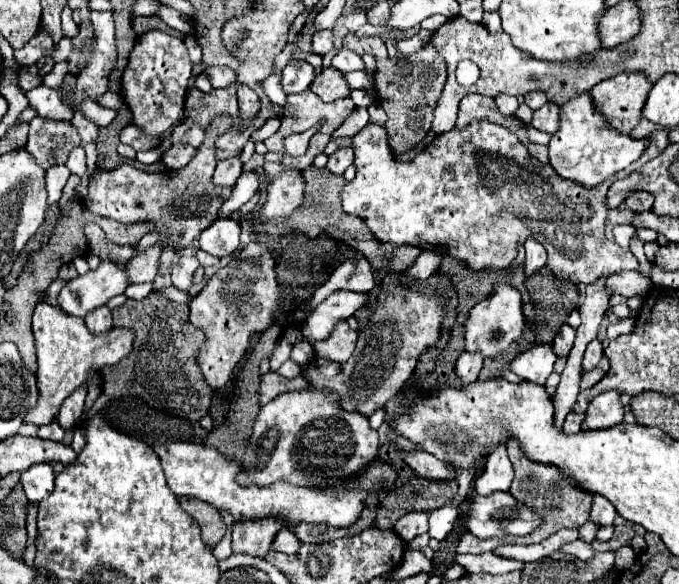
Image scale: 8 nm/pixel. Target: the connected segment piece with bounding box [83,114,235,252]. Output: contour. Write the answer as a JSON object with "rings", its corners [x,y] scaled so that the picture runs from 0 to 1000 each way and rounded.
{"rings":[[[334,195],[320,199],[305,226],[302,243],[287,257],[278,284],[267,291],[246,291],[219,298],[196,284],[175,284],[169,291],[137,291],[131,301],[131,329],[125,336],[125,353],[137,366],[172,377],[178,384],[225,380],[228,394],[246,394],[246,408],[237,411],[237,421],[255,421],[258,432],[272,428],[287,414],[287,408],[305,394],[320,377],[320,360],[343,332],[343,318],[317,318],[317,240],[343,219],[343,205]]]}

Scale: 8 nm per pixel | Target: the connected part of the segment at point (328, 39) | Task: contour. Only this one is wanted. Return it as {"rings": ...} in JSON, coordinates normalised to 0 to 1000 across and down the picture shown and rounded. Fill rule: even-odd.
{"rings":[[[476,51],[476,55],[464,55],[461,65],[461,89],[464,92],[482,92],[490,86],[490,55],[487,51]]]}

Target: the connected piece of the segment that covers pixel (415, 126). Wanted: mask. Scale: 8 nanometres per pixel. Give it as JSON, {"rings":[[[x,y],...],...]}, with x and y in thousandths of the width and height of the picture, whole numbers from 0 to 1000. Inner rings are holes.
{"rings":[[[514,55],[505,65],[505,79],[514,79],[529,96],[543,89],[555,99],[555,123],[552,123],[552,151],[555,151],[555,178],[570,195],[570,233],[573,250],[582,260],[596,260],[608,253],[614,243],[626,236],[626,229],[635,223],[638,209],[638,188],[649,168],[652,147],[658,140],[658,113],[652,96],[644,89],[638,75],[623,79],[611,96],[605,99],[573,99],[570,79],[558,62],[541,62],[526,65],[523,55]]]}

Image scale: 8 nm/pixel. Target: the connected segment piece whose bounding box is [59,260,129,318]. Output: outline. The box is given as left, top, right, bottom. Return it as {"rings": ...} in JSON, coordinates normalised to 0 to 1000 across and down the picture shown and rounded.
{"rings":[[[152,445],[143,462],[131,462],[125,473],[102,479],[87,500],[87,524],[108,541],[128,541],[134,531],[155,524],[155,517],[172,503],[181,503],[190,490],[181,455],[169,455]]]}

